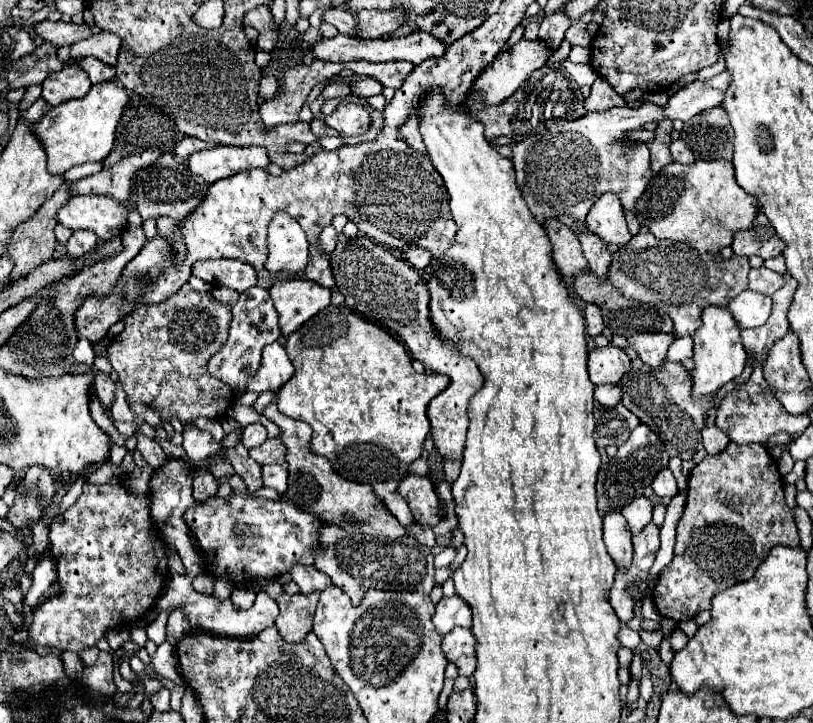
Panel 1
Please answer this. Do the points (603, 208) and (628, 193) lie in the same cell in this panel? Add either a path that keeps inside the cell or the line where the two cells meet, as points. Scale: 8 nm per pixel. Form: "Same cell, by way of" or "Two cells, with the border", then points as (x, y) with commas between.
Two cells, with the border (588, 231), (585, 220), (594, 201), (597, 201), (603, 194), (612, 192), (619, 197), (620, 203), (624, 207), (626, 223), (632, 237)

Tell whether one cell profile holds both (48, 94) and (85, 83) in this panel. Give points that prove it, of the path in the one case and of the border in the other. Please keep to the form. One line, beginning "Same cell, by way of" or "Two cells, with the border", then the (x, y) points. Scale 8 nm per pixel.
Same cell, by way of (50, 97), (72, 87)

